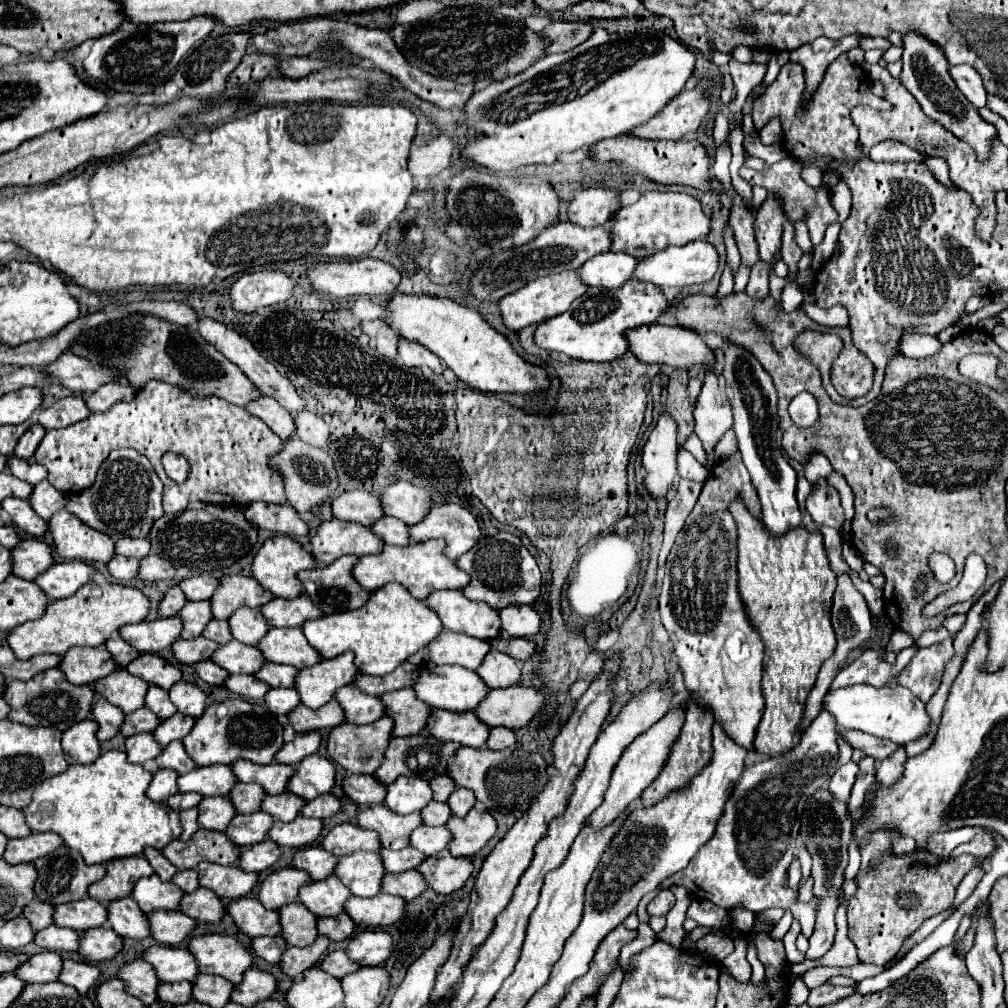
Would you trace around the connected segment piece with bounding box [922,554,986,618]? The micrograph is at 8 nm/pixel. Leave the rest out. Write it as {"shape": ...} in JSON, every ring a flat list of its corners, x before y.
{"shape":[[968,554,964,562,964,574,958,586,943,592,933,601,926,604,922,610,926,617,932,618,943,613,948,606,970,600,970,596,976,594,976,590,986,580,986,564,978,554]]}

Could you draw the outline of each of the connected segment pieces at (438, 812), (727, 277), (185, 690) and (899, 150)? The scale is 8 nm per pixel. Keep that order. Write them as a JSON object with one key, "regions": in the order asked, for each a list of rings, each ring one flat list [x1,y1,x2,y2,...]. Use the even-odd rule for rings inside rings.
{"regions":[[[430,802,426,808,420,810,420,818,424,826,444,826,450,816,452,812,444,802]],[[726,266,724,274,722,274,722,280,720,280,720,288,716,292,716,300,724,300,726,296,730,296,732,294,732,286,734,286,734,276,732,276,730,268]],[[176,682,170,688,170,700,178,708,178,712,194,718,200,716,206,708,206,694,198,686,186,682]],[[898,142,876,144,870,150,870,158,874,162,888,162,888,164,892,164,892,162,922,162,924,160,912,148,906,148,904,144,898,144]]]}

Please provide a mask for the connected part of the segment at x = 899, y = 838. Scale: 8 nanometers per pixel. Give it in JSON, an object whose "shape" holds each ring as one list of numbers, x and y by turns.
{"shape":[[898,833,892,835,892,850,896,855,904,855,911,853,916,848,916,842,914,839,904,837]]}

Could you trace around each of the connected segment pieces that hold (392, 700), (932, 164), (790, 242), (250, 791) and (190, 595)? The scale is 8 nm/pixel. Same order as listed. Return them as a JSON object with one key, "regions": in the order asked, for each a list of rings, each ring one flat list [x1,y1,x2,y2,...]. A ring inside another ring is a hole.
{"regions":[[[412,688,386,692,378,698,384,704,384,714,394,720,392,736,414,736,422,732,422,724,426,724,426,712,430,710,414,696]],[[926,158,924,160,926,166,930,168,930,172,934,174,934,178,946,186,946,188,952,188,952,182,950,182,950,176,948,176,948,164,944,160,938,160,938,158]],[[784,222,784,236,782,236,782,260,790,268,790,278,796,274,796,262,800,260,802,250,794,240,794,226,792,222]],[[236,782,228,794,228,800,232,802,232,806,238,814,250,814,250,812,260,810,258,802,262,802,262,796,266,796,266,794,262,792,262,788,258,788,258,784]],[[192,576,178,582,178,586,184,592,186,600,210,600,214,588,218,586,218,580,212,576]]]}

